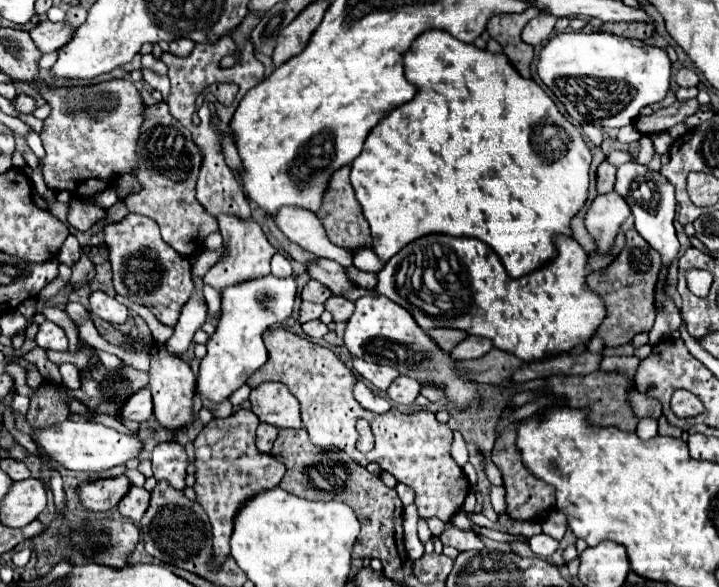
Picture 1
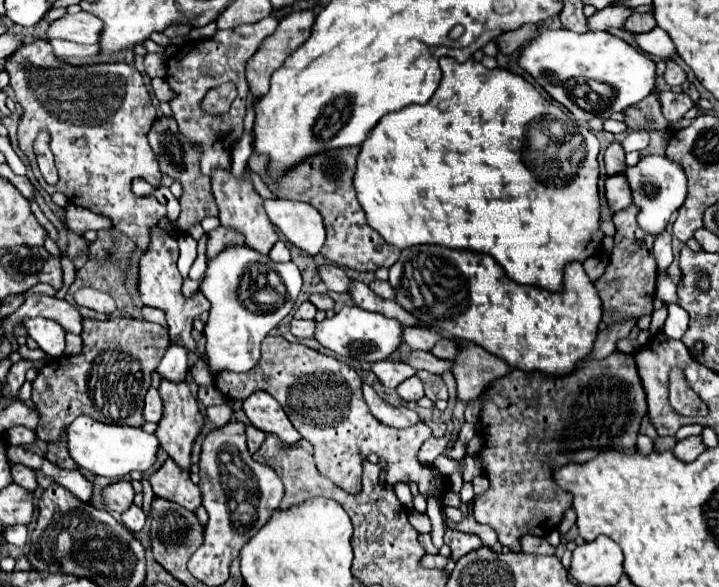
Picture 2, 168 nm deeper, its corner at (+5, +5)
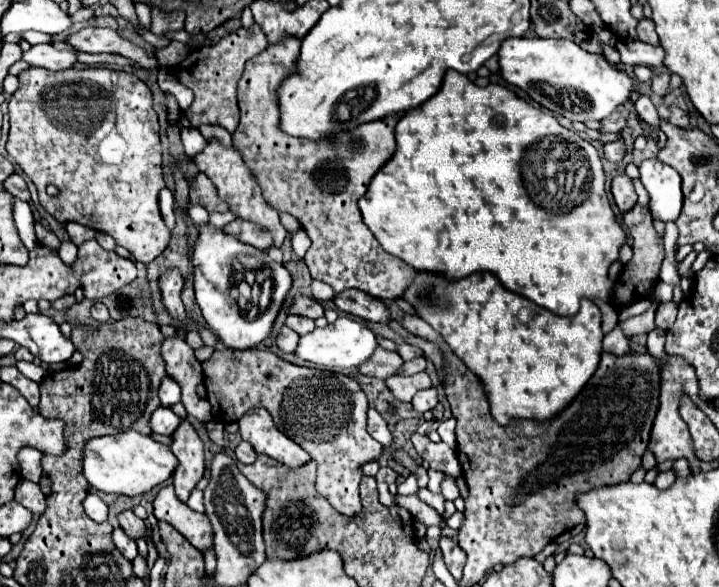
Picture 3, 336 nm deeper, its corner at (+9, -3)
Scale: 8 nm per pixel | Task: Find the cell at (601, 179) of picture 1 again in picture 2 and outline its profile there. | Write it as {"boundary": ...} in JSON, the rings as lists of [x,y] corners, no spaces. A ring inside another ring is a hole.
{"boundary":[[[612,143],[608,145],[606,153],[604,153],[604,167],[606,167],[606,175],[618,175],[624,171],[624,151],[620,147],[620,143]]]}

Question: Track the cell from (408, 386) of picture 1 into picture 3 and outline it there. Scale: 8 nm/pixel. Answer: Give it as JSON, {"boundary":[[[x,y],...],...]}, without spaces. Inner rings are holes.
{"boundary":[[[434,387],[420,391],[420,393],[412,399],[412,407],[414,407],[414,411],[418,411],[418,413],[432,411],[436,405],[438,405],[438,395],[436,395],[436,389],[434,389]]]}

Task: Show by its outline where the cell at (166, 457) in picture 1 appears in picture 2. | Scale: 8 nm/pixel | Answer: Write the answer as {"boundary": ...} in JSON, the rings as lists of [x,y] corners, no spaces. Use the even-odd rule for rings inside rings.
{"boundary":[[[170,457],[162,463],[158,471],[150,475],[150,483],[158,497],[176,501],[188,511],[196,511],[202,501],[198,485],[190,481],[190,471],[176,465],[176,461],[172,461]]]}

